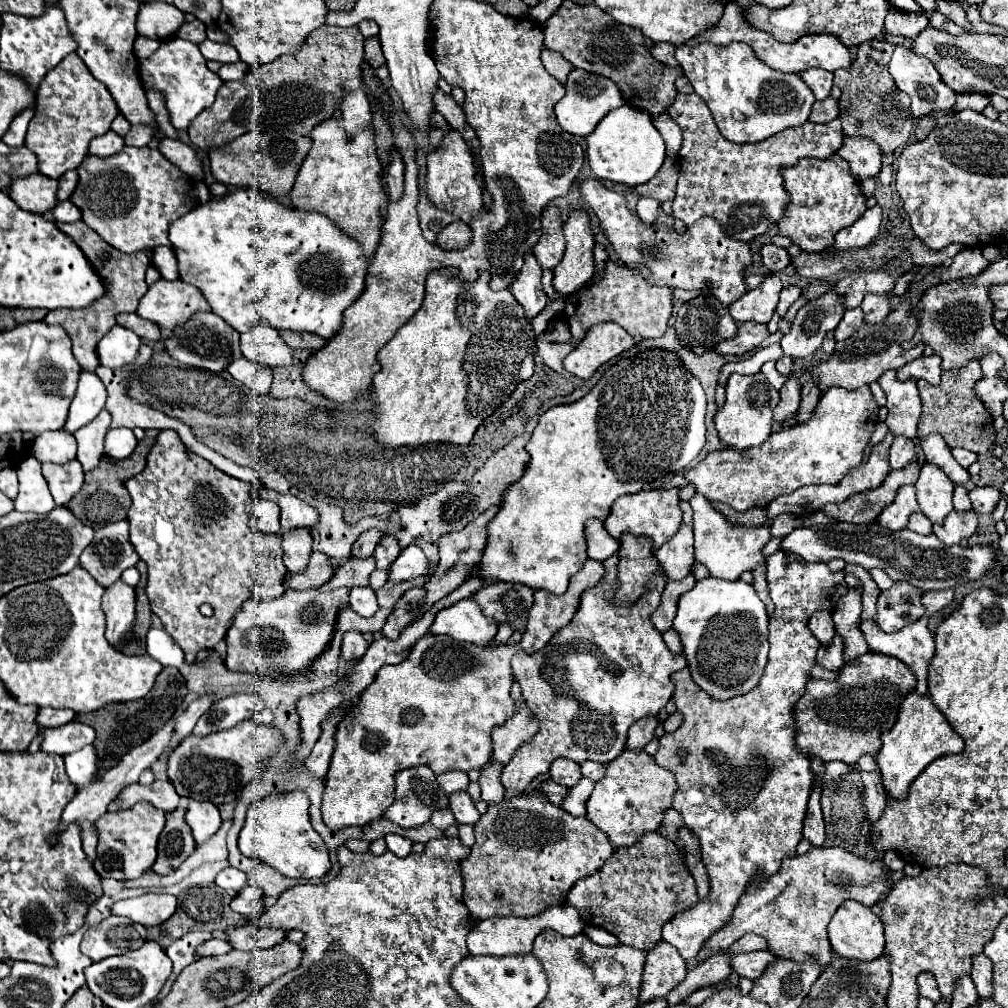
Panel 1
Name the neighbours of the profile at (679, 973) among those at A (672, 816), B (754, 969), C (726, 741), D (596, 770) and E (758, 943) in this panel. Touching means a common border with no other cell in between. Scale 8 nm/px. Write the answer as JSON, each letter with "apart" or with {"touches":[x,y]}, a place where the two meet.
{"A":"apart","B":"apart","C":{"touches":[676,949]},"D":"apart","E":"apart"}

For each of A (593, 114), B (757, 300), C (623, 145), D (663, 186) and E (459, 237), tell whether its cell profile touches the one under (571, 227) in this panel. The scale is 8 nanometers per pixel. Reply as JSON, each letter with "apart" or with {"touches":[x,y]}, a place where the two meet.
{"A":"apart","B":"apart","C":"apart","D":"apart","E":"apart"}

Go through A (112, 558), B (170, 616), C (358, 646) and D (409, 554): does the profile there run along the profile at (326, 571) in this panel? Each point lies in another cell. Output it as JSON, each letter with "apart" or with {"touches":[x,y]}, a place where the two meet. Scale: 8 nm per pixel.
{"A":"apart","B":{"touches":[282,581]},"C":"apart","D":"apart"}

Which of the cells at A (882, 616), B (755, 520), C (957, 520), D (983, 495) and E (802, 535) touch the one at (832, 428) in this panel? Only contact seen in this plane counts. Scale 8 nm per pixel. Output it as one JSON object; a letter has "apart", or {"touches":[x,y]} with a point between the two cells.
{"A":"apart","B":{"touches":[734,508]},"C":"apart","D":"apart","E":"apart"}

